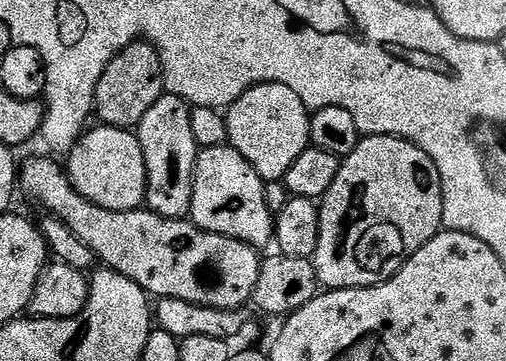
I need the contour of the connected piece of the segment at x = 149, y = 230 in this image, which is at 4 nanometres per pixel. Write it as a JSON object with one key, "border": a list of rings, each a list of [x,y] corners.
{"border":[[[54,157],[31,158],[27,163],[22,163],[17,174],[17,182],[23,190],[39,206],[47,209],[46,213],[52,218],[61,220],[81,240],[81,244],[89,244],[89,248],[95,253],[96,259],[106,269],[115,270],[121,276],[133,280],[148,295],[156,299],[172,298],[173,300],[189,300],[189,304],[208,306],[218,310],[244,309],[243,305],[250,303],[255,297],[257,276],[259,275],[259,263],[261,254],[258,249],[241,240],[233,240],[229,236],[210,234],[208,230],[201,230],[194,222],[181,218],[166,218],[157,216],[151,210],[140,208],[138,210],[126,210],[125,212],[113,212],[109,208],[101,208],[89,200],[85,200],[73,188],[73,184],[67,178],[66,169],[59,166]]]}

